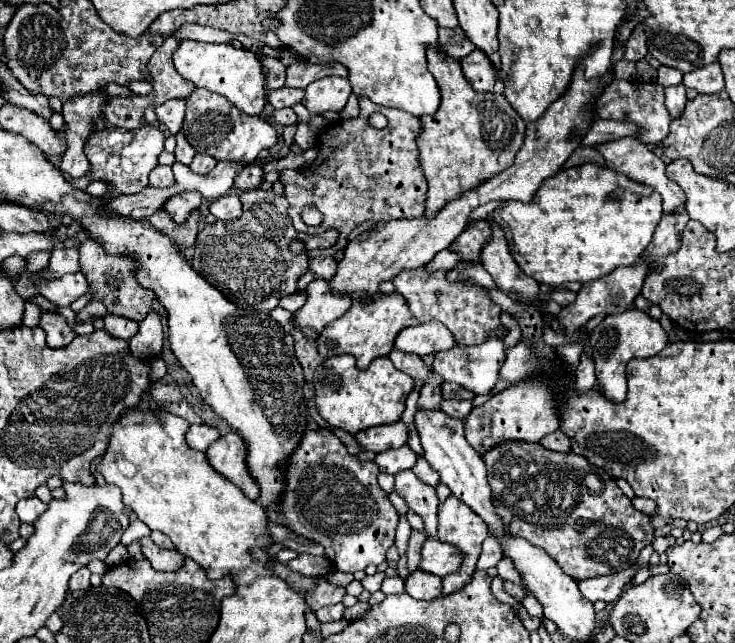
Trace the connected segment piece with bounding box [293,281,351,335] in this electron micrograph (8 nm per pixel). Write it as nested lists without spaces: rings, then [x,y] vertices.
[[[311,281],[307,287],[305,305],[293,315],[297,329],[311,327],[317,335],[335,319],[339,319],[351,307],[349,295],[335,295],[327,281]]]

